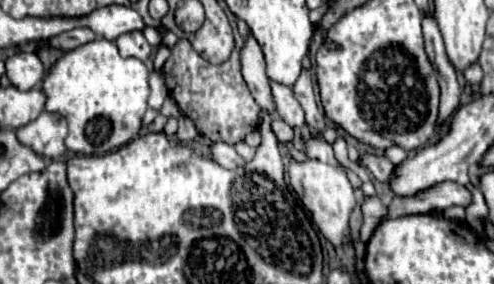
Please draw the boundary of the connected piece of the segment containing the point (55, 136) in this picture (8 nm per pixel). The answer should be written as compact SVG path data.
M43 111L37 119L17 129L17 139L47 159L57 159L67 153L63 141L67 137L67 123L57 113Z

